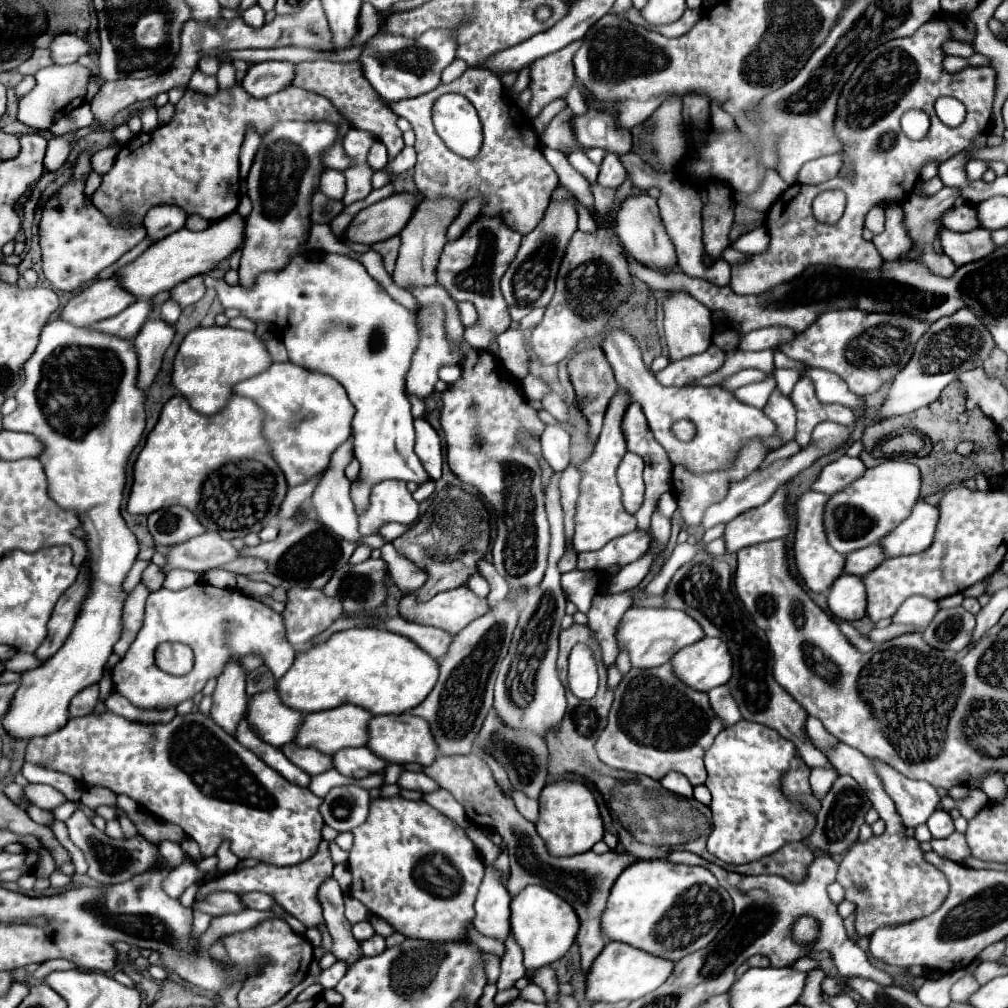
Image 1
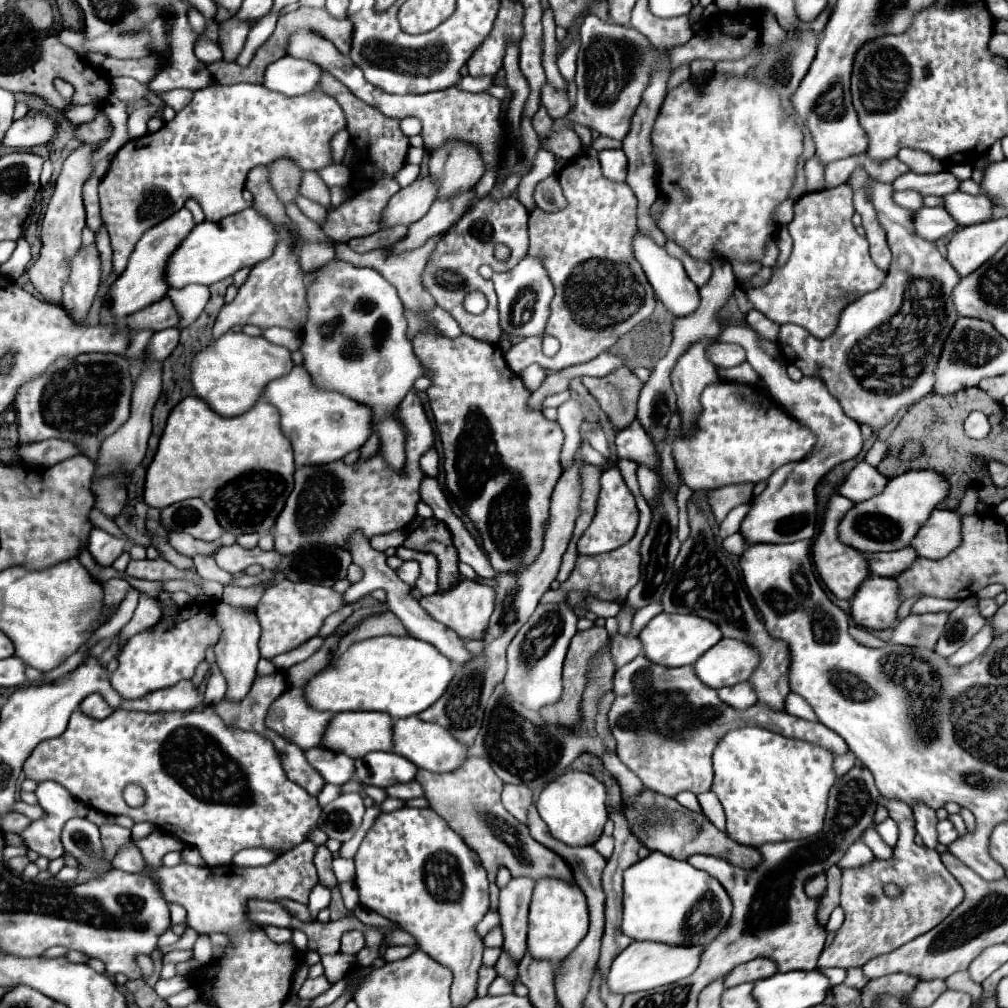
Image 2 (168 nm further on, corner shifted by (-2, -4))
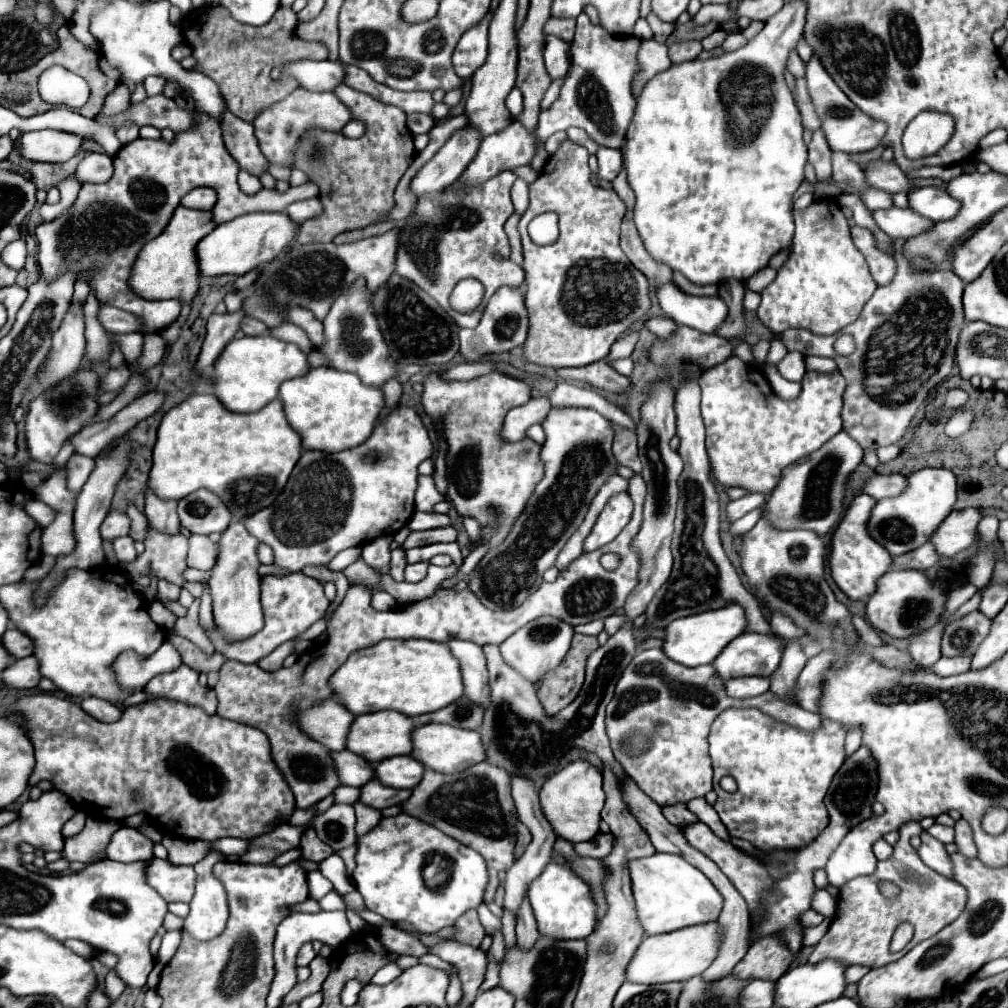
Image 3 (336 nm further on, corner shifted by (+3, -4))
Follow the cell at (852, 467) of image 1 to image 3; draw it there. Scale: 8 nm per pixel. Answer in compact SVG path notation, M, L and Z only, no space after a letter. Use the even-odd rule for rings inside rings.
M874 475L866 481L864 493L872 495L874 499L886 499L902 495L908 487L908 479L904 475Z

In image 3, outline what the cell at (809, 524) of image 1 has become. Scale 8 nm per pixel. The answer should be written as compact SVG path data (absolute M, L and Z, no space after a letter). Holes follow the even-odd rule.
M858 495L852 505L846 509L842 523L832 535L832 553L830 553L830 567L832 567L832 579L836 585L850 597L850 599L866 599L876 591L878 579L890 571L892 567L892 555L886 547L882 547L878 541L874 541L868 533L868 519L870 511L874 509L876 501L870 495Z

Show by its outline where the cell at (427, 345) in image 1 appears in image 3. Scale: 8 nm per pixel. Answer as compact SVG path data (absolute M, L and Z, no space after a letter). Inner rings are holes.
M400 405L390 415L382 417L372 435L358 447L344 449L338 453L326 451L304 451L296 463L284 491L276 501L248 517L242 519L246 529L270 545L276 555L276 565L290 569L292 573L308 565L326 565L338 551L348 547L360 547L384 533L396 533L408 525L408 519L414 515L414 491L418 479L418 465L432 457L434 447L428 437L422 419L414 409Z

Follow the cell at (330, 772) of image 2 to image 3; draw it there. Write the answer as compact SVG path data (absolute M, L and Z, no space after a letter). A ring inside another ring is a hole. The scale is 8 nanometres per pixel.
M340 751L334 753L334 759L338 763L338 775L342 785L362 787L376 777L374 763L366 761L362 755L356 755L352 751Z

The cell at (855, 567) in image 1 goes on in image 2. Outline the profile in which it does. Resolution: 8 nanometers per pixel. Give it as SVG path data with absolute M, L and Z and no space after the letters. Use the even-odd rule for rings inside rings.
M903 547L899 551L887 551L887 553L871 553L867 555L869 561L869 573L879 577L895 577L899 571L907 569L911 561L915 559L915 549Z

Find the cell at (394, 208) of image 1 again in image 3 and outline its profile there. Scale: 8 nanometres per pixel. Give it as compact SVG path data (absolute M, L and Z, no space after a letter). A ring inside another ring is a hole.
M472 125L454 131L432 157L432 161L428 161L412 179L410 189L414 191L414 195L434 193L450 187L476 157L480 143L482 133Z

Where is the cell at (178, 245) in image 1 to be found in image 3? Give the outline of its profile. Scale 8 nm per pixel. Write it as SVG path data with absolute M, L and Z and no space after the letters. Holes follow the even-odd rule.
M250 213L230 223L220 223L214 233L206 235L198 245L198 263L202 275L244 275L252 269L258 269L262 263L268 263L284 249L288 249L296 235L300 223L292 221L286 213Z

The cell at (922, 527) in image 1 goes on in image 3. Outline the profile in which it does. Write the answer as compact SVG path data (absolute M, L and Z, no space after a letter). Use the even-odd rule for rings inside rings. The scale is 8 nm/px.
M962 509L952 511L946 517L946 523L938 529L938 535L930 539L934 547L938 547L938 553L942 557L954 557L960 551L966 551L974 545L976 529L982 519L982 513L978 509Z

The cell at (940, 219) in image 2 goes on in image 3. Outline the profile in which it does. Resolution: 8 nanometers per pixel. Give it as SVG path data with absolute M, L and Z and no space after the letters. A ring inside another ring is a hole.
M876 209L872 211L872 217L876 225L890 237L908 239L910 235L918 235L922 227L930 227L930 219L922 219L922 215L914 215L914 211L910 209Z

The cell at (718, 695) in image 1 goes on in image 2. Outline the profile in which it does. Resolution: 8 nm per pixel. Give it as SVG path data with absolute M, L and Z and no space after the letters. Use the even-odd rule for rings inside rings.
M739 683L739 685L733 685L733 687L723 687L717 691L719 699L723 703L727 703L729 707L737 709L737 711L743 711L751 705L755 705L755 693L751 691L751 685L749 683Z

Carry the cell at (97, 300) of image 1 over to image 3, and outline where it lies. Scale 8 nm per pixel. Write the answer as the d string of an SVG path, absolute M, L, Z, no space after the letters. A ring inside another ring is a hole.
M178 207L168 223L168 227L158 235L158 239L152 239L140 253L132 269L130 287L144 299L156 301L156 299L180 299L186 305L192 305L198 283L200 283L200 269L198 269L198 255L196 245L212 233L216 223L212 221L212 211L198 211L188 207Z

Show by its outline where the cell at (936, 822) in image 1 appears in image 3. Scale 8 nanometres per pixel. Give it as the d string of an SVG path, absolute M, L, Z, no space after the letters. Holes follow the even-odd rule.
M934 823L934 825L928 829L928 833L930 833L932 837L936 837L938 841L942 841L942 843L952 843L952 841L954 841L954 829L952 829L952 827L946 827L946 825Z

